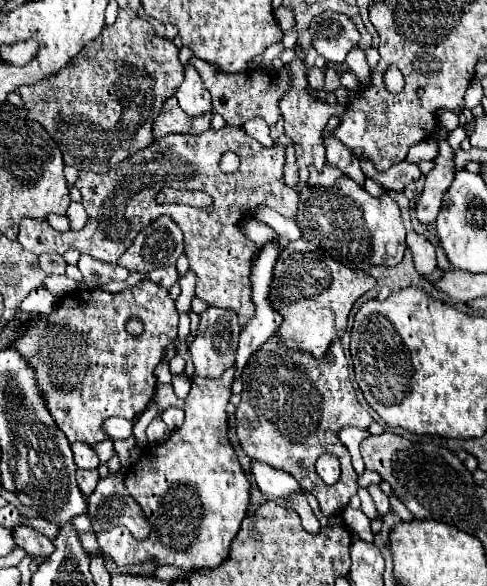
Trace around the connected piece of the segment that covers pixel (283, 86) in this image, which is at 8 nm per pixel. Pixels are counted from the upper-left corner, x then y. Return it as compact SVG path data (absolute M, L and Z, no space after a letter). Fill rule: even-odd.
M191 59L191 65L201 73L203 83L213 97L213 111L219 113L227 121L227 125L241 127L245 121L253 119L253 117L261 117L261 119L267 121L267 125L275 125L281 119L279 99L289 89L289 79L287 79L285 67L281 67L281 69L261 69L261 73L249 71L249 73L227 73L227 75L223 75L223 73L213 71L201 59ZM275 71L281 71L281 75L277 75Z

